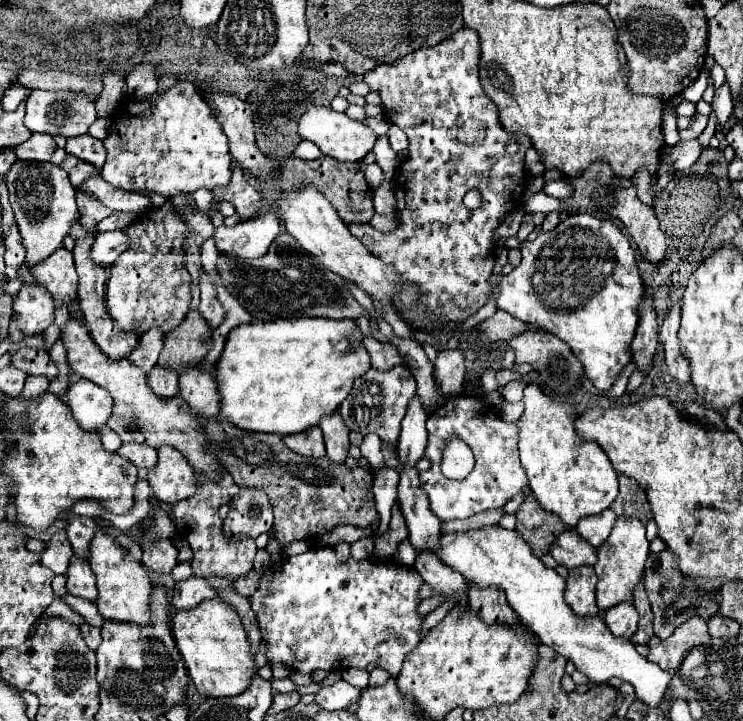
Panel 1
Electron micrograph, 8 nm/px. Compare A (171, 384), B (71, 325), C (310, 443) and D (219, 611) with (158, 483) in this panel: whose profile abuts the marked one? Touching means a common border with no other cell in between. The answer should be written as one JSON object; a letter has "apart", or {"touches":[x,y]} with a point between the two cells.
{"A":"apart","B":{"touches":[179,452]},"C":"apart","D":"apart"}

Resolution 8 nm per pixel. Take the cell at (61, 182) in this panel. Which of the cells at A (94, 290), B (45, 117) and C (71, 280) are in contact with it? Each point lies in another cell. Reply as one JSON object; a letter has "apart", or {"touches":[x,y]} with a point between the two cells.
{"A":{"touches":[71,225]},"B":"apart","C":{"touches":[45,258]}}

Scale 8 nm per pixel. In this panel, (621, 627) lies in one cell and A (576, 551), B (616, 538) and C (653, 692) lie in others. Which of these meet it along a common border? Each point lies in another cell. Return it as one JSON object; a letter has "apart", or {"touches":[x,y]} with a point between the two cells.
{"A":"apart","B":{"touches":[616,604]},"C":{"touches":[611,631]}}

